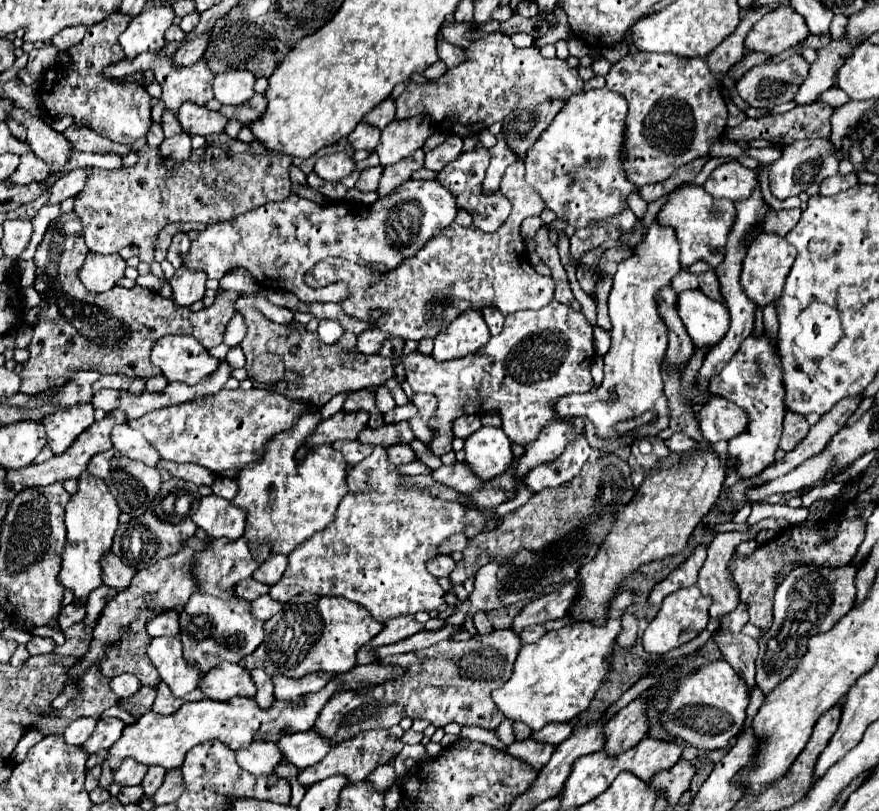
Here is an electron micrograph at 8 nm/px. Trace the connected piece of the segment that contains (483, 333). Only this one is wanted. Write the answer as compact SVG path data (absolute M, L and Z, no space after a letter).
M466 310L434 338L432 354L438 362L454 360L478 352L488 340L490 340L490 332L482 318L482 312Z

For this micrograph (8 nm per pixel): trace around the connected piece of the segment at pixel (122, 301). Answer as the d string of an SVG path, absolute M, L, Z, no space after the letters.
M74 212L58 216L48 226L48 232L46 232L44 240L40 242L36 256L34 256L34 260L38 264L34 286L42 294L44 300L40 302L38 322L34 326L34 336L28 346L30 358L23 364L23 370L19 374L22 380L21 393L34 395L44 392L52 386L60 386L64 382L64 374L72 374L76 370L96 370L100 374L124 374L130 378L156 376L158 370L150 362L150 352L152 352L156 340L160 340L162 336L168 336L168 334L194 336L206 348L218 346L222 342L224 328L230 322L230 318L234 316L234 302L238 300L238 294L234 290L224 290L222 296L216 296L212 306L208 306L200 312L192 312L188 308L178 310L178 306L174 306L170 302L170 298L156 296L156 292L140 288L140 286L112 288L104 294L96 294L96 292L90 292L82 282L78 282L78 268L82 266L86 254L88 254L88 246L84 244L82 222L78 222L78 216Z

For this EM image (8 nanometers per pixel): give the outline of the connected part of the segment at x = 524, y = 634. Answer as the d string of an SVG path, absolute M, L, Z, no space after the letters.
M530 626L530 628L524 628L518 636L520 636L520 640L526 644L526 642L536 642L536 640L540 640L544 634L546 634L544 626Z

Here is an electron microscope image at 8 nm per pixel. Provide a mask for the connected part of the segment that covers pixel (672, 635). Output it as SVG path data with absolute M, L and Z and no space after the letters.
M696 586L690 588L682 588L678 592L672 592L660 606L658 616L648 624L644 636L642 636L642 644L644 650L648 654L666 654L672 648L678 648L686 642L690 642L692 638L696 638L708 624L710 616L708 616L708 608L710 608L710 598L702 596L700 590Z

